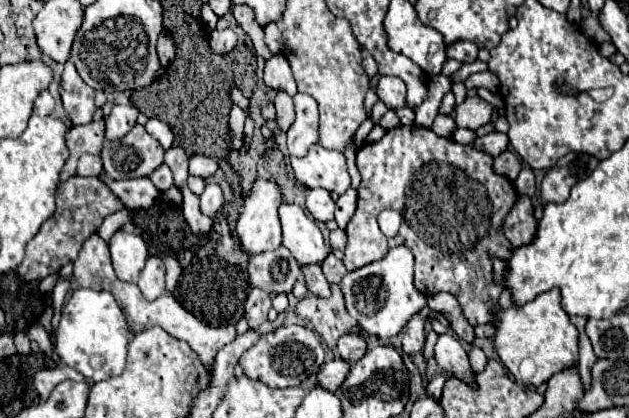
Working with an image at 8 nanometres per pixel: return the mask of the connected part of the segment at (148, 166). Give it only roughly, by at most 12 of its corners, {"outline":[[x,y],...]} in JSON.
{"outline":[[136,125],[104,143],[112,179],[148,177],[164,163],[162,145]]}

